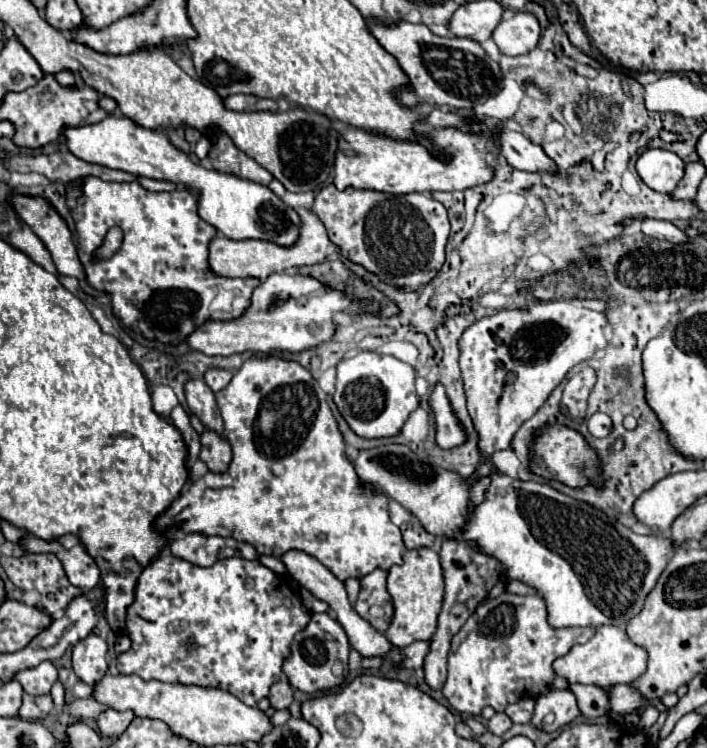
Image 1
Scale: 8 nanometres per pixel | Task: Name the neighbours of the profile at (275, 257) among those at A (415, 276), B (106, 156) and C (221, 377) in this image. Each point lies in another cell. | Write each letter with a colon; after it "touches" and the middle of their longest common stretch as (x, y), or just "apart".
A: touches (325, 229)
B: touches (262, 239)
C: apart

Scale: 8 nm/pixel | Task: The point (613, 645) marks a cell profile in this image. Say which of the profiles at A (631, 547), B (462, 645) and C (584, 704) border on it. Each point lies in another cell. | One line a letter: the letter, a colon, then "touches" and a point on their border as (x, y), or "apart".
A: touches (609, 624)
B: touches (570, 649)
C: touches (591, 682)

